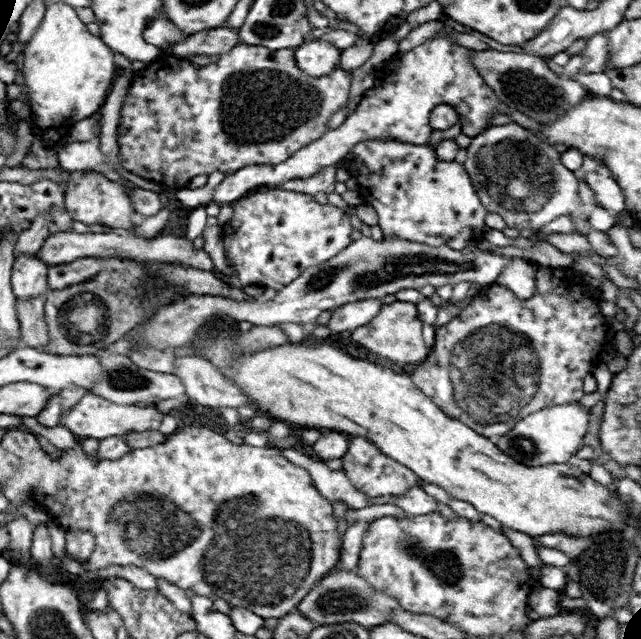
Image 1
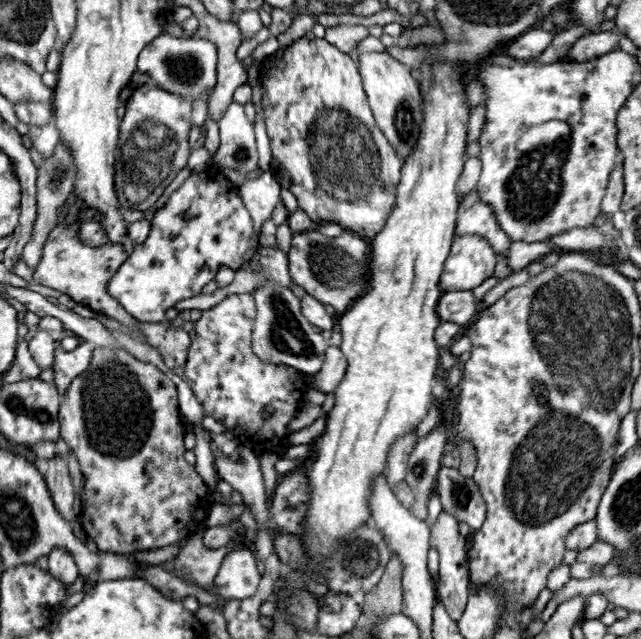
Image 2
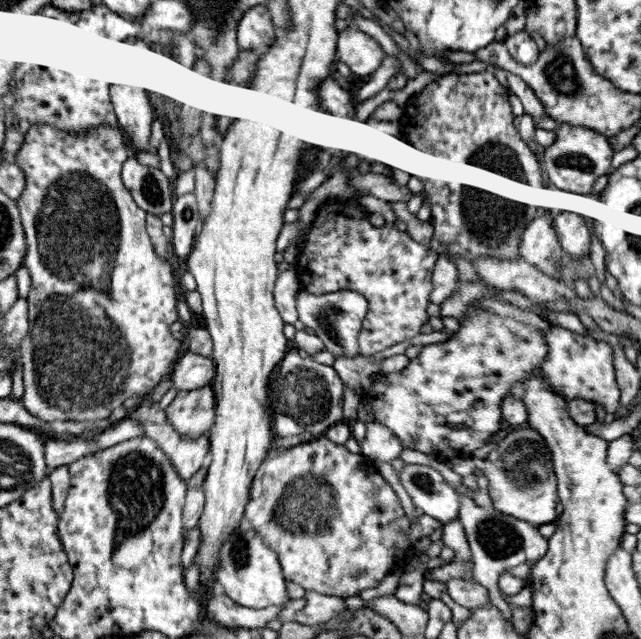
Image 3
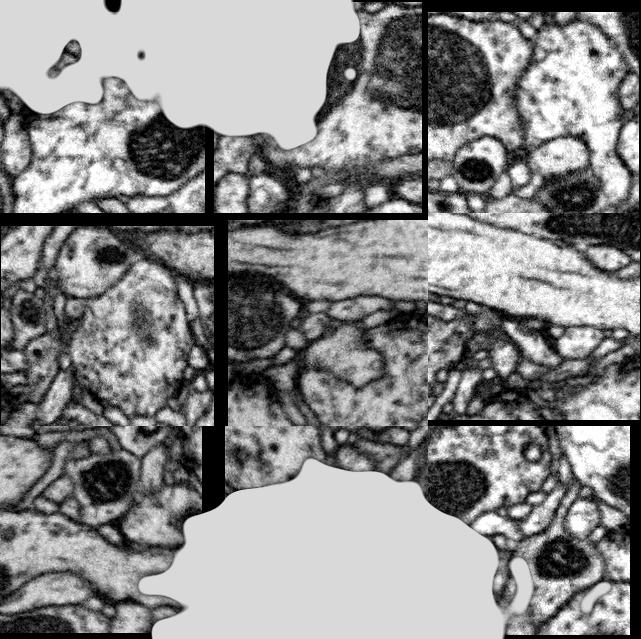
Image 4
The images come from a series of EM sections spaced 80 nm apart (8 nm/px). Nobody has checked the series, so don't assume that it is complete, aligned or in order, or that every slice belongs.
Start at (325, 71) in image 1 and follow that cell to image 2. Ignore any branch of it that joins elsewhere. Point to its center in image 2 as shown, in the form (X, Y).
(68, 363)

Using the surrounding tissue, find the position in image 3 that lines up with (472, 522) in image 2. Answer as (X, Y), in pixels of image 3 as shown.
(130, 168)

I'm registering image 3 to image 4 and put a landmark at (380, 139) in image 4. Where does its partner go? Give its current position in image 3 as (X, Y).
(141, 276)

